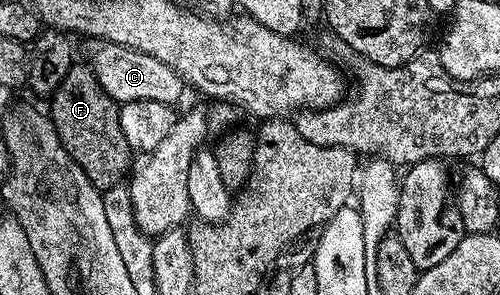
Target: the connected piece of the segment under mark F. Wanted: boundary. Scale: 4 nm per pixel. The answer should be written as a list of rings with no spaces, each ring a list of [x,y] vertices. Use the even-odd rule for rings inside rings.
[[[89,66],[71,67],[62,84],[49,96],[48,103],[48,118],[54,124],[58,140],[74,158],[76,165],[84,169],[90,184],[99,189],[119,186],[131,170],[132,150],[124,137],[124,129],[120,129],[119,104],[104,93]]]

